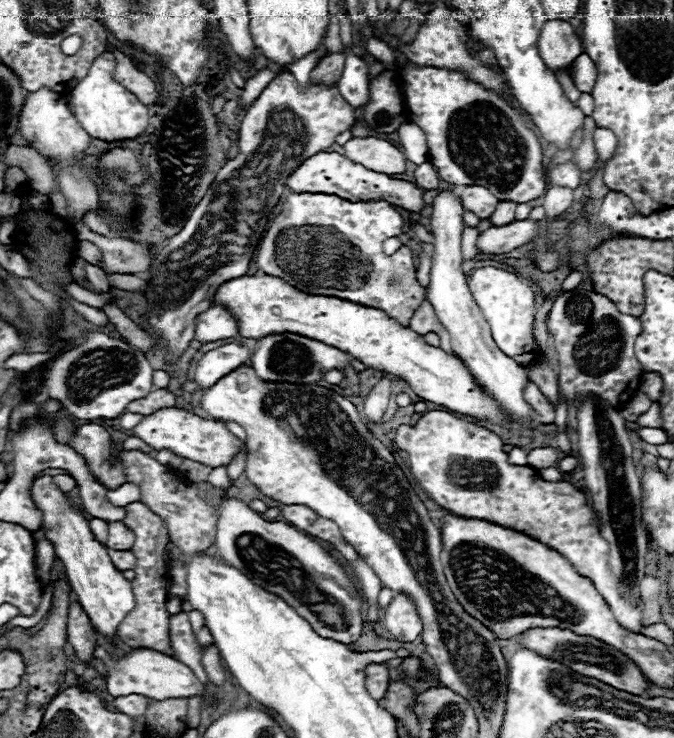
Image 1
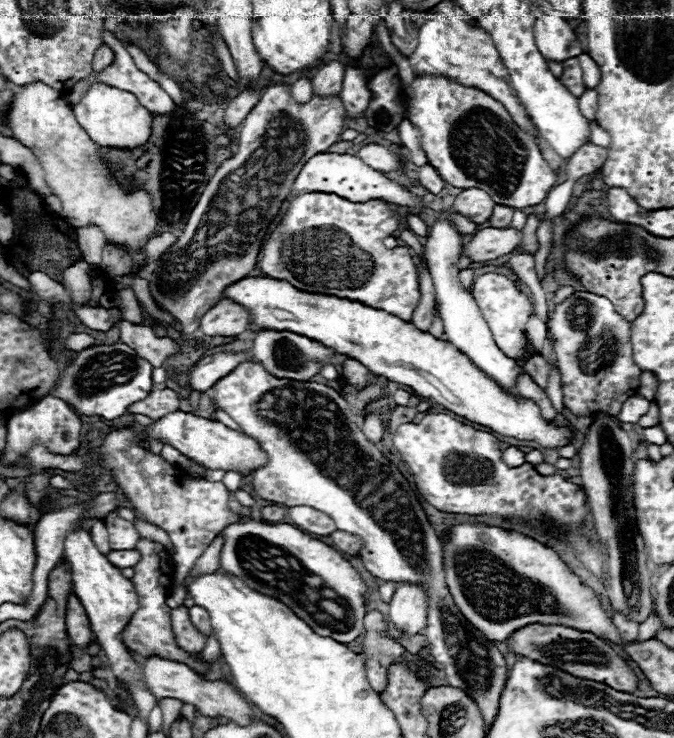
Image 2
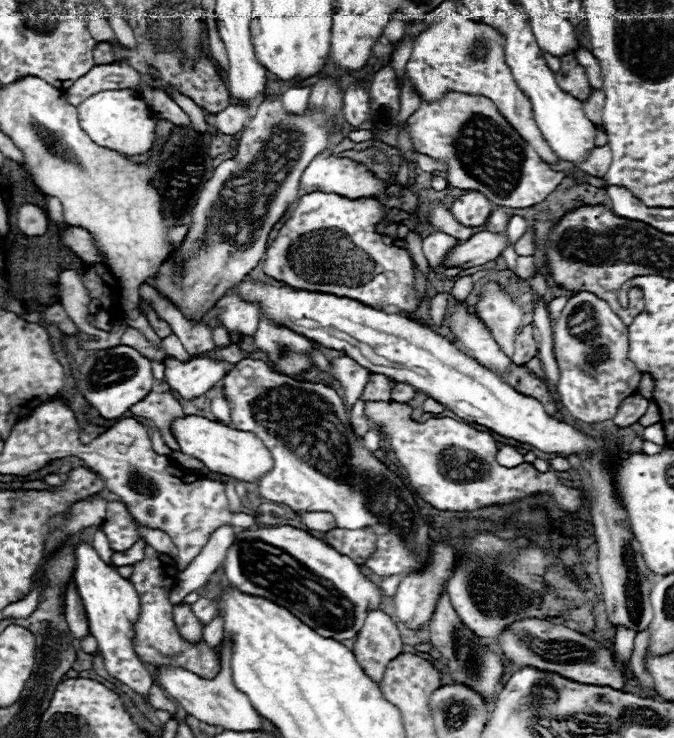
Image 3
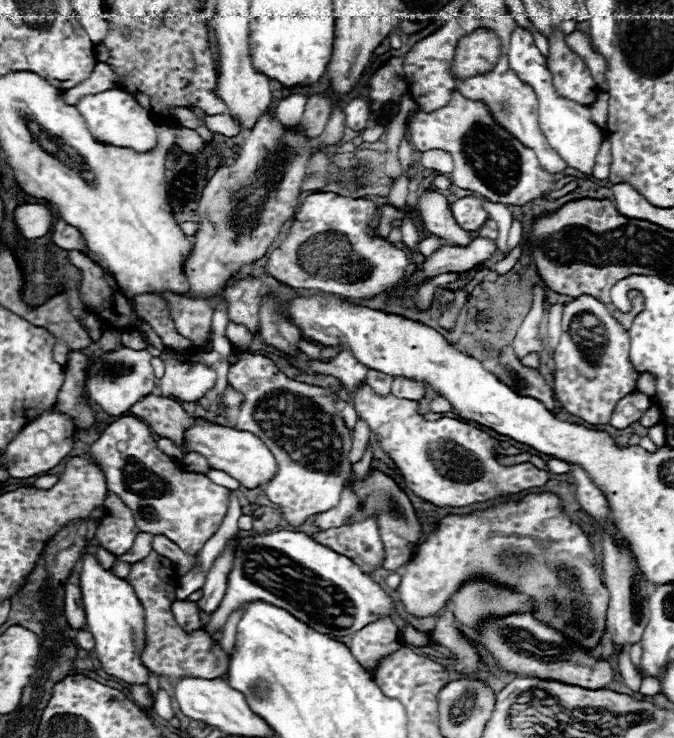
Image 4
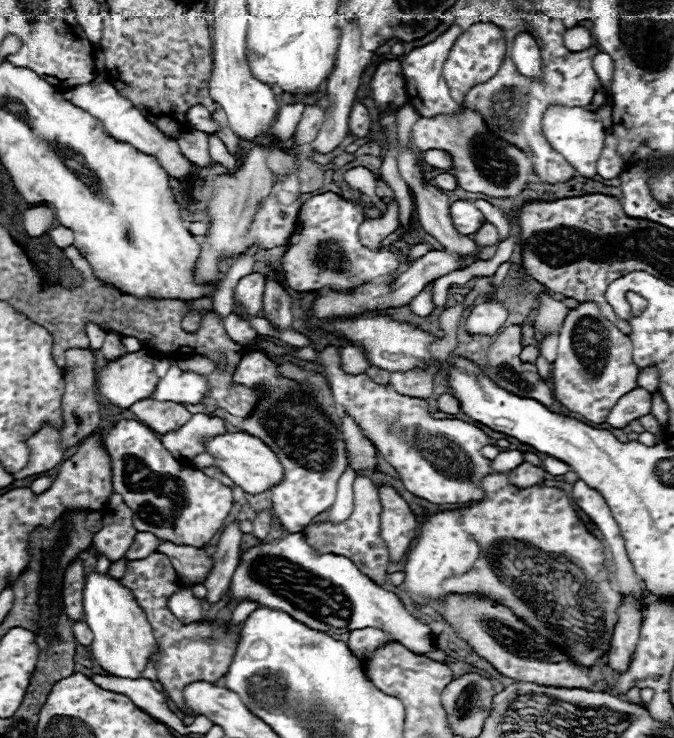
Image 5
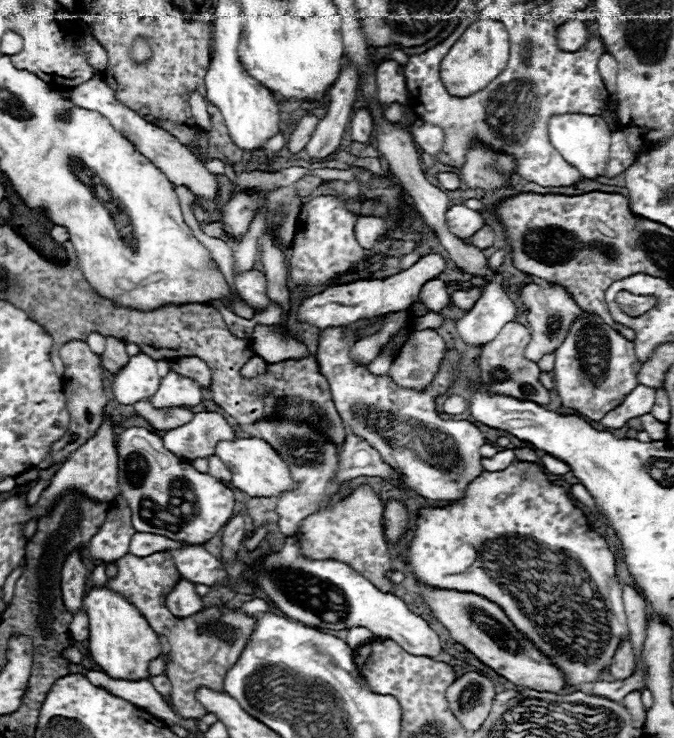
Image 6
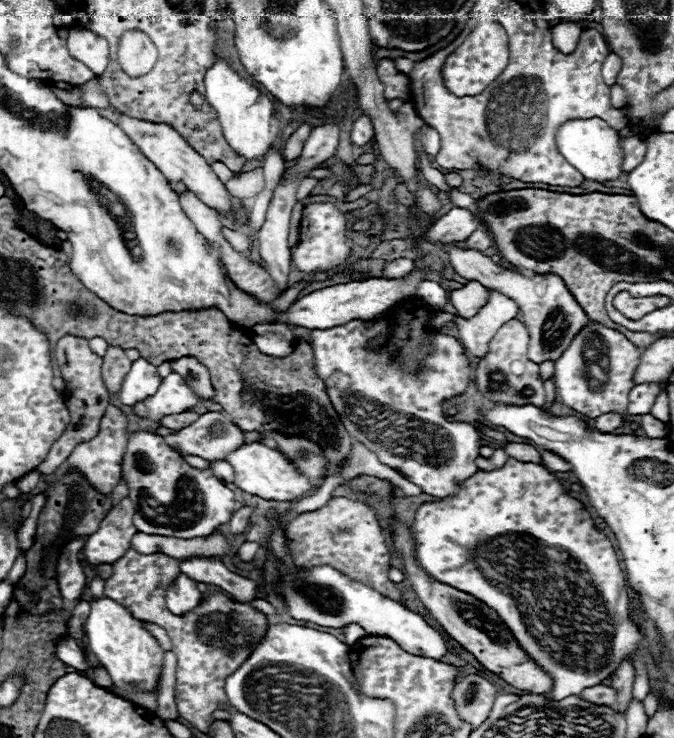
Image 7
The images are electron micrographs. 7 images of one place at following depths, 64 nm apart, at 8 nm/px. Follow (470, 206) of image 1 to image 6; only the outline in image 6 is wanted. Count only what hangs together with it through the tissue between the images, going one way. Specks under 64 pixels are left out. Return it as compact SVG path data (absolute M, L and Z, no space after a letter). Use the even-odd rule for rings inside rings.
M454 204L448 212L446 212L446 220L448 220L448 228L452 234L456 234L458 238L468 238L474 232L478 232L478 228L484 226L484 218L480 212L470 210L464 204Z

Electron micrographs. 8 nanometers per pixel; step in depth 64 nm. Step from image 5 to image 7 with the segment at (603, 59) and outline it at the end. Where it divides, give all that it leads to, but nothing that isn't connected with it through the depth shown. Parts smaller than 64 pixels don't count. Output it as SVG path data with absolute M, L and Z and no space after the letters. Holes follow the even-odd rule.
M610 52L610 54L606 56L606 60L602 62L602 78L604 78L604 82L606 82L608 86L614 86L614 84L616 84L616 78L618 78L620 66L622 66L620 58L614 56L612 52Z

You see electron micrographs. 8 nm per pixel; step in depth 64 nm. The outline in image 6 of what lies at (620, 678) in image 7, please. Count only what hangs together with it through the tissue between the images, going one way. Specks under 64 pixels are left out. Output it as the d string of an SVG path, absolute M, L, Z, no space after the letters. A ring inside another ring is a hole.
M626 638L618 644L618 650L616 650L612 664L610 664L610 672L616 680L628 678L634 672L634 652L632 652L630 638Z

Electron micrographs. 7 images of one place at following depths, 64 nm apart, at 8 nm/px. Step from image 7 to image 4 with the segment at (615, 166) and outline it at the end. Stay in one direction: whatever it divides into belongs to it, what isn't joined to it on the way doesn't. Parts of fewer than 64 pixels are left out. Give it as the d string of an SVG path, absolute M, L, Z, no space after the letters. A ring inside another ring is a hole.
M516 26L514 32L510 34L508 62L510 62L510 68L516 72L516 76L524 84L530 84L530 88L534 88L534 94L538 98L538 124L540 124L540 130L546 136L548 144L562 156L562 160L566 160L568 166L578 168L580 172L590 176L594 158L602 144L602 130L600 130L600 126L596 126L592 122L590 110L574 100L566 100L566 98L558 96L558 92L552 84L550 70L546 68L546 60L534 44L534 36L520 26Z

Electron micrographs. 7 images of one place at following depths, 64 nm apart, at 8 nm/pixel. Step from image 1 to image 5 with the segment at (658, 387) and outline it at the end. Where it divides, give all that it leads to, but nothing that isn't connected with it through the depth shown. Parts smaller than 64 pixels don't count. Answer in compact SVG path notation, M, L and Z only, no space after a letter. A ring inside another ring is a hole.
M648 366L644 370L640 370L638 374L638 386L648 390L650 394L654 394L658 390L658 370L654 366Z

